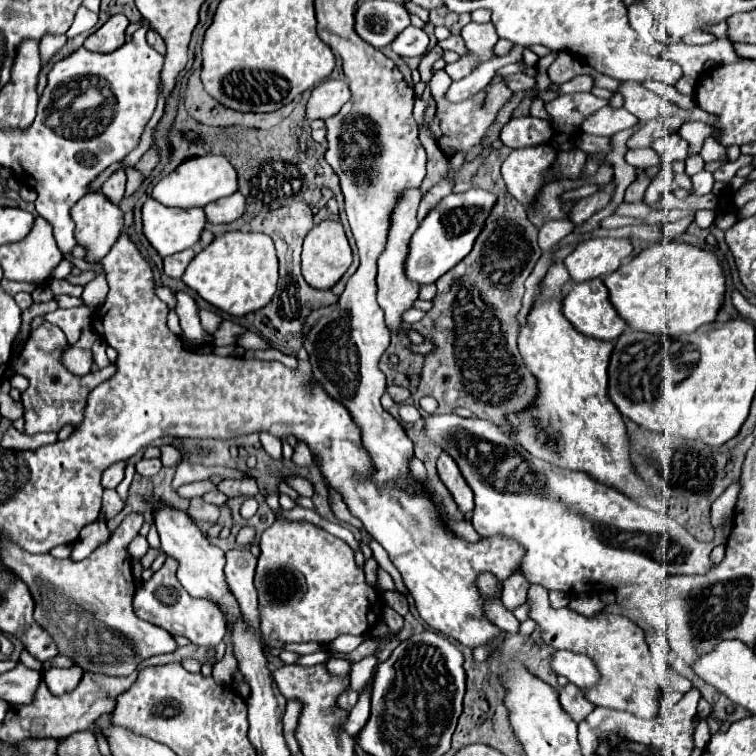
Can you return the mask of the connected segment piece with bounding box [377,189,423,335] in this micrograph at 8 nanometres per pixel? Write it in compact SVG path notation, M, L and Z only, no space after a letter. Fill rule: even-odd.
M407 189L403 195L399 195L399 203L395 205L395 211L391 211L391 227L389 227L387 247L385 247L385 251L377 259L377 265L379 265L379 275L377 275L379 291L377 291L377 299L379 299L381 309L385 311L385 323L387 323L389 331L395 331L395 333L401 333L401 335L405 333L405 329L403 329L403 313L413 307L413 303L417 301L417 295L419 295L419 283L411 283L403 275L403 263L407 259L411 235L419 227L417 207L421 203L421 197L423 197L421 189Z

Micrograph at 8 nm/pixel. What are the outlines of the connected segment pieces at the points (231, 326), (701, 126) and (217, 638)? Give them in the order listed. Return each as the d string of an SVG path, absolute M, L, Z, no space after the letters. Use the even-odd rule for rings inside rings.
M221 321L217 331L213 333L213 347L223 347L223 345L233 345L237 335L241 335L245 327L233 323L233 321Z
M685 123L679 129L679 135L689 143L689 157L699 155L699 151L701 151L701 147L703 147L707 137L714 136L719 139L717 130L709 127L707 123Z
M167 555L163 567L157 573L153 573L153 577L137 589L137 593L133 597L135 615L139 619L145 619L145 621L149 621L153 625L159 625L159 627L167 629L171 635L187 637L193 645L215 647L225 637L225 613L211 599L195 599L195 597L191 597L175 577L177 565L179 563L175 563L175 559L171 559Z

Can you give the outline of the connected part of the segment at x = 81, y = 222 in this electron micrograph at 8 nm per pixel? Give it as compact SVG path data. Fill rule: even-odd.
M89 193L73 209L75 241L85 247L85 261L99 263L123 229L123 213L103 193Z

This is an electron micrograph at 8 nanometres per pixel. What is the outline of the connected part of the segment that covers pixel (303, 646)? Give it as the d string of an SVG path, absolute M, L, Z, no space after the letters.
M289 643L289 645L285 645L285 649L295 651L295 653L299 653L299 655L305 655L305 653L315 653L315 651L319 651L319 645L315 645L315 643Z

